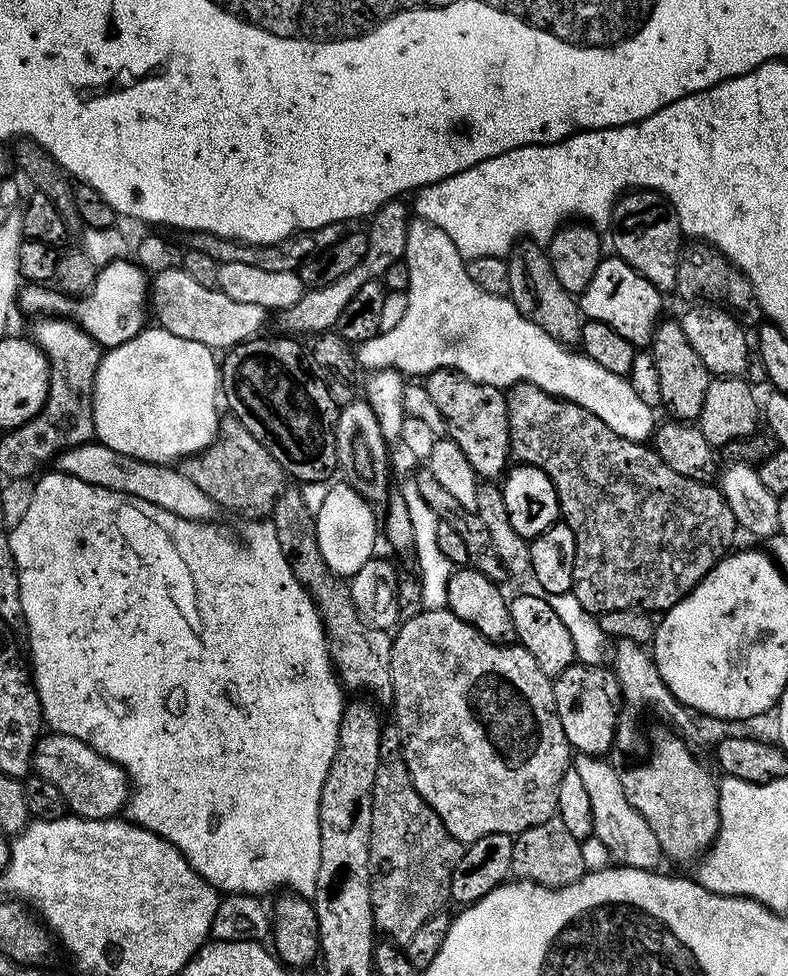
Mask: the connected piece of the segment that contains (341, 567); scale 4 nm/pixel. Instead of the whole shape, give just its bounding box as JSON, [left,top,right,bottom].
[316,484,378,578]

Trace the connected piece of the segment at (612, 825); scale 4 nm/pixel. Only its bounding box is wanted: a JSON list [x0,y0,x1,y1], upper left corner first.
[574,754,662,870]

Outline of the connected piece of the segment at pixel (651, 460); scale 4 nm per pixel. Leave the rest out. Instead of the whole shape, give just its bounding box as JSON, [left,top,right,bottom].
[506,384,738,614]

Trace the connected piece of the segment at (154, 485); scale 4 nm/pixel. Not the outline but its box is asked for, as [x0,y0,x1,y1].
[54,442,218,522]

